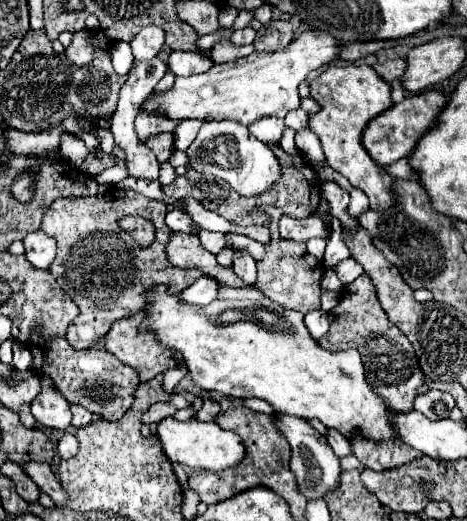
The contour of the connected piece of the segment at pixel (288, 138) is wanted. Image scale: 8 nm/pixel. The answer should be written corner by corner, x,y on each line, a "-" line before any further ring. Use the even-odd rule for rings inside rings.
286,127
280,146
285,150
285,152
287,152
287,154
297,154
298,152
294,141
295,134
296,132
293,129

